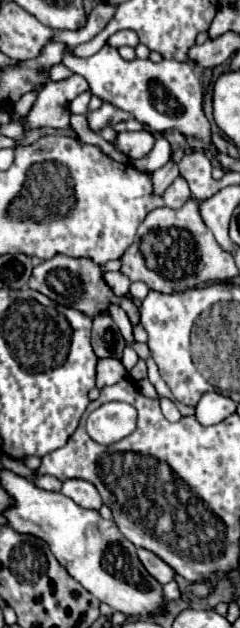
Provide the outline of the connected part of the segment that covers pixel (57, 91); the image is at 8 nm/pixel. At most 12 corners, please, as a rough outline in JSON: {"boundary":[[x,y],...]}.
{"boundary":[[72,74],[46,84],[26,130],[70,128],[68,104],[88,84]]}

